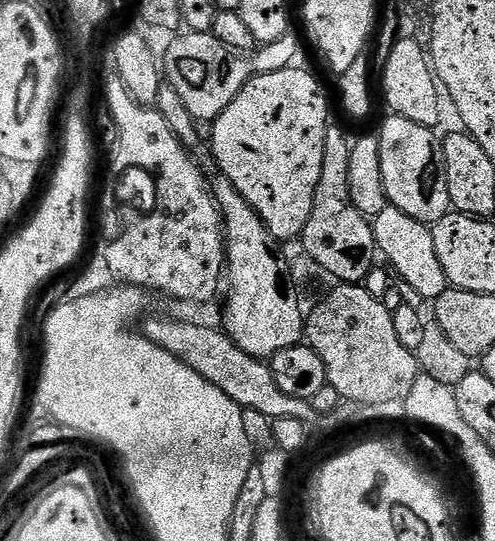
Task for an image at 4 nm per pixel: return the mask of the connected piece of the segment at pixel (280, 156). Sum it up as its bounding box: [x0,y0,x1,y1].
[211,65,331,241]

